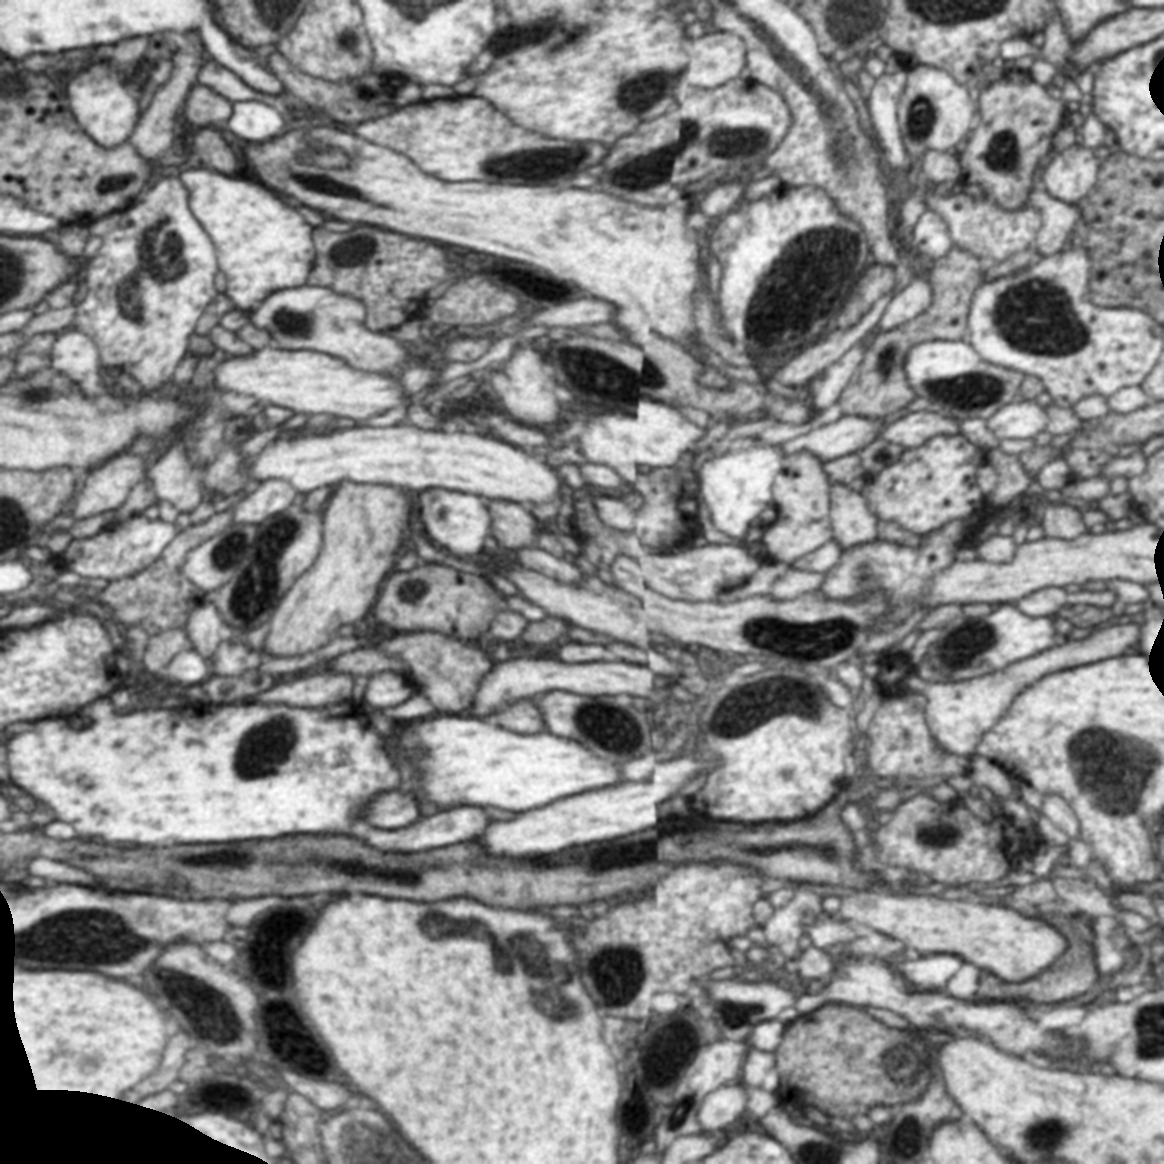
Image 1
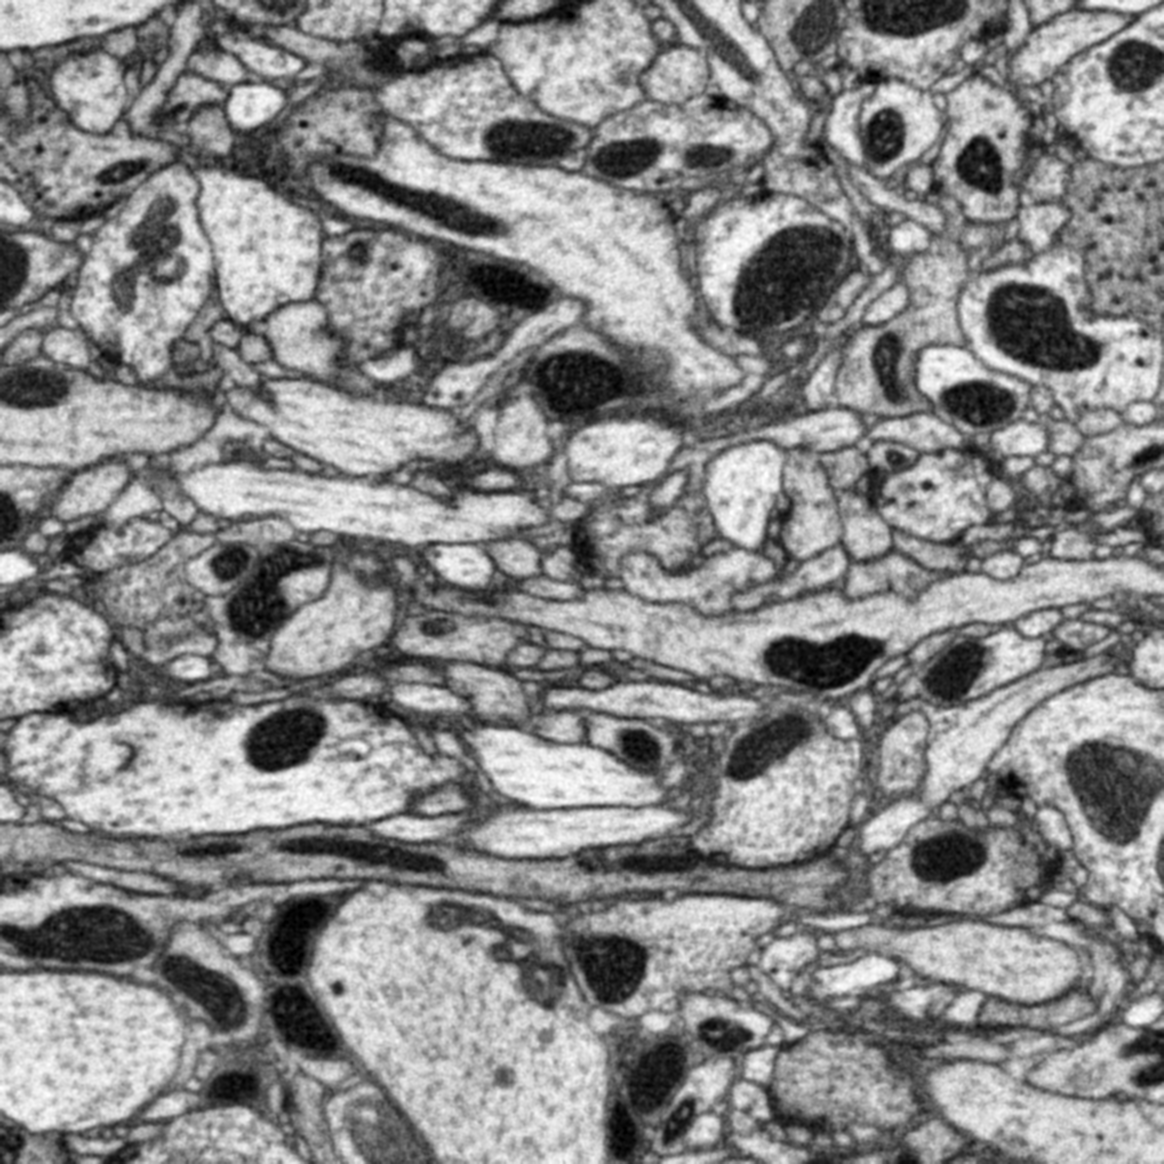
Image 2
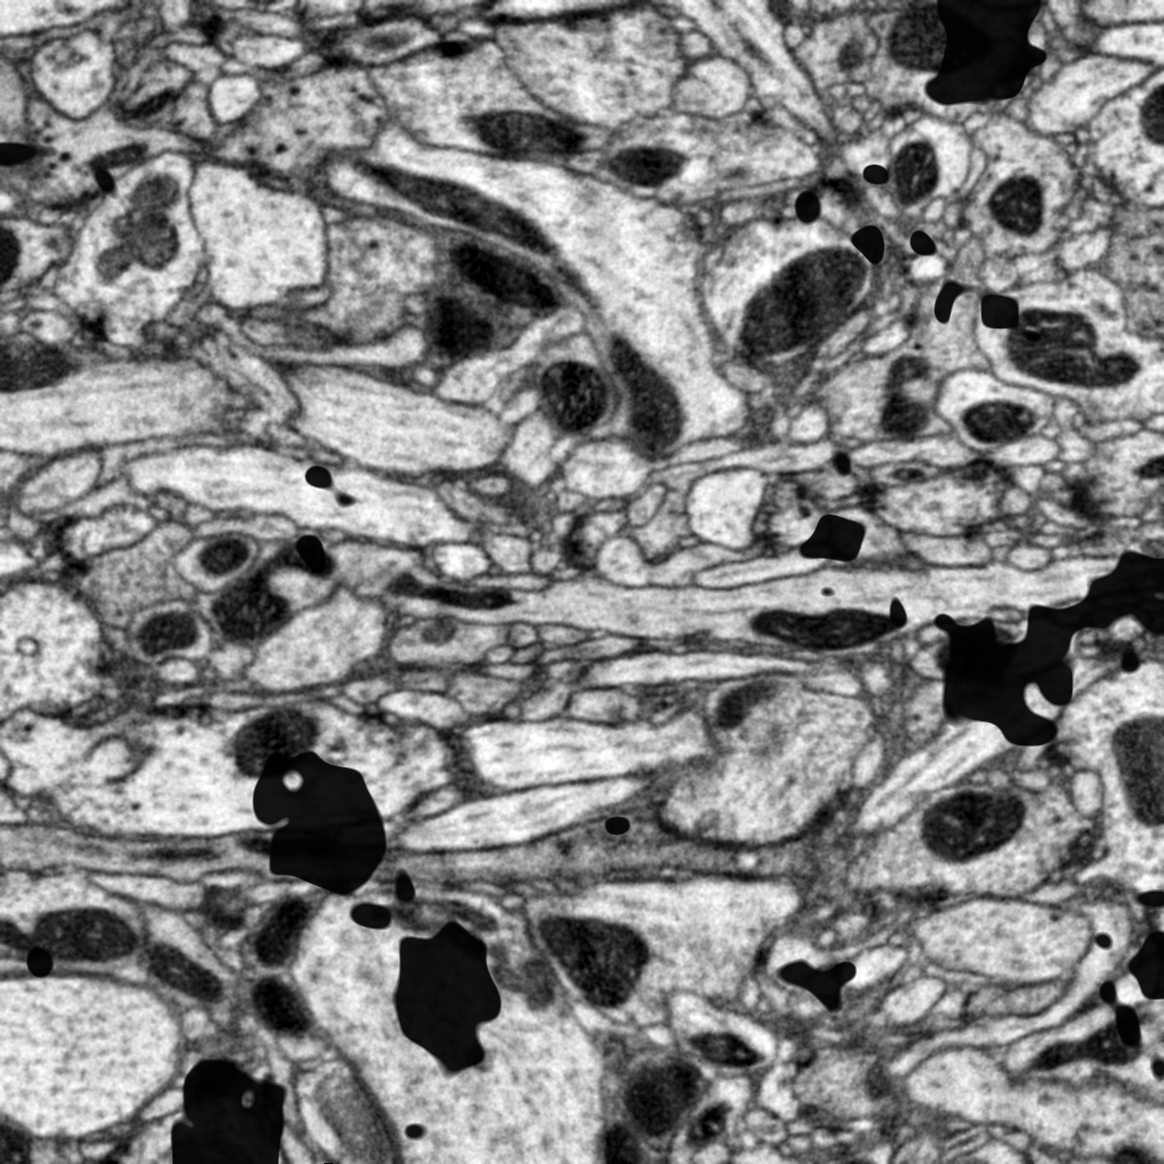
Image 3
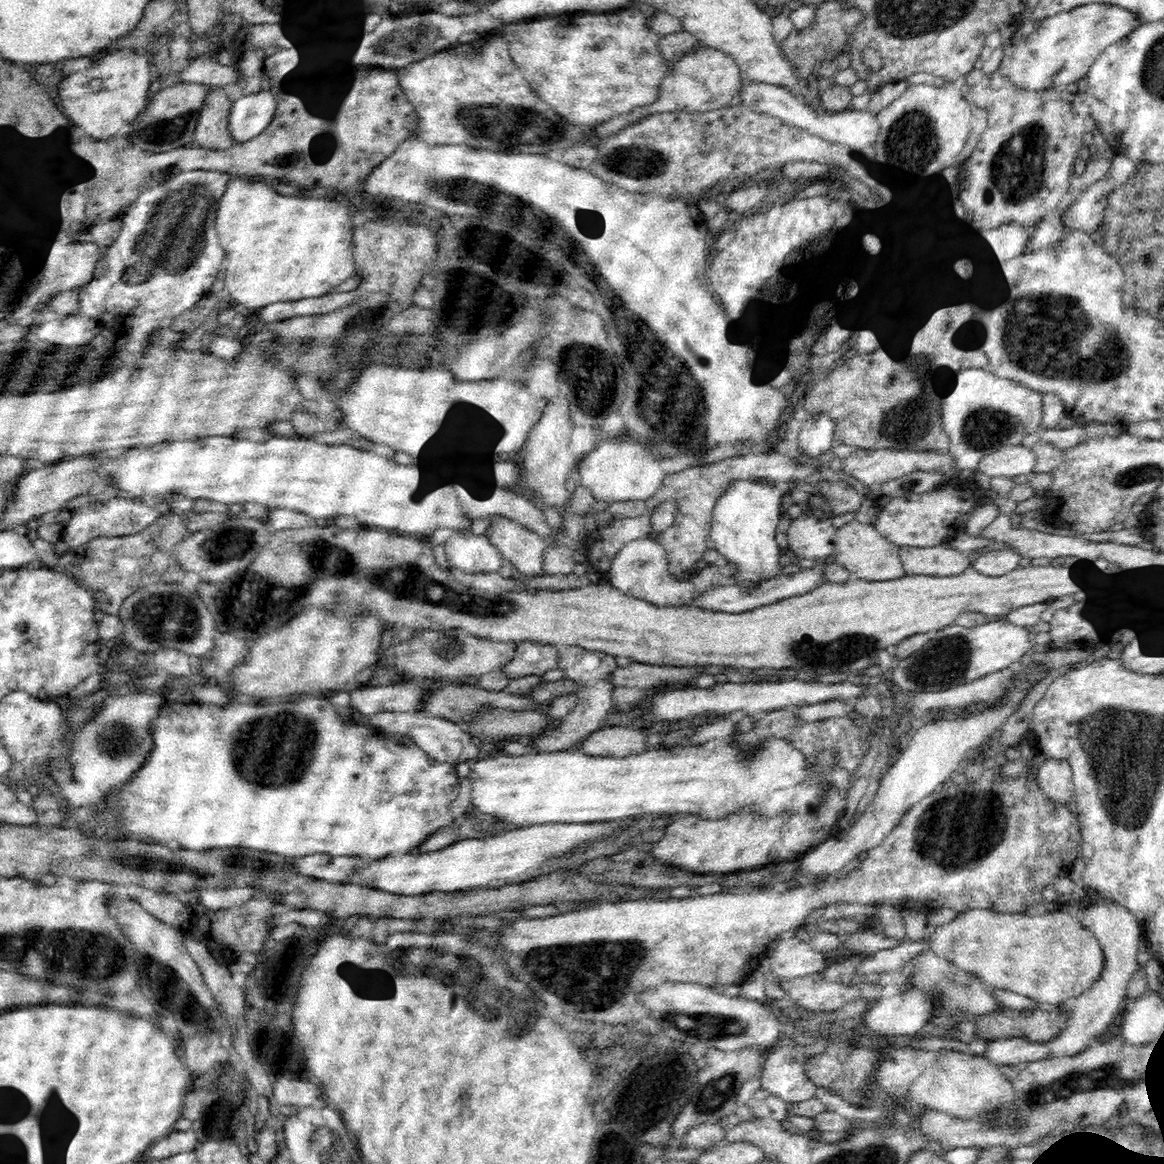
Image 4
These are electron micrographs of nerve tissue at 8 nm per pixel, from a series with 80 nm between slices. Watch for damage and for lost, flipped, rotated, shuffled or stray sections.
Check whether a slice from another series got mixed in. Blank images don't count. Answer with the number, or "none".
none

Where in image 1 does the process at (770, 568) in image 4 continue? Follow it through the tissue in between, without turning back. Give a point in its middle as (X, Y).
(736, 488)

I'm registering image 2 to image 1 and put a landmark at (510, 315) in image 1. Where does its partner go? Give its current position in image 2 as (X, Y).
(501, 335)

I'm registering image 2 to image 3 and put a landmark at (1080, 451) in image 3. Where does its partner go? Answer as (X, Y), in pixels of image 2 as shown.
(1059, 444)

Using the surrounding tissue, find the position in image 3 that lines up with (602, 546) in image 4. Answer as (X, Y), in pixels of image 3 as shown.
(580, 541)

